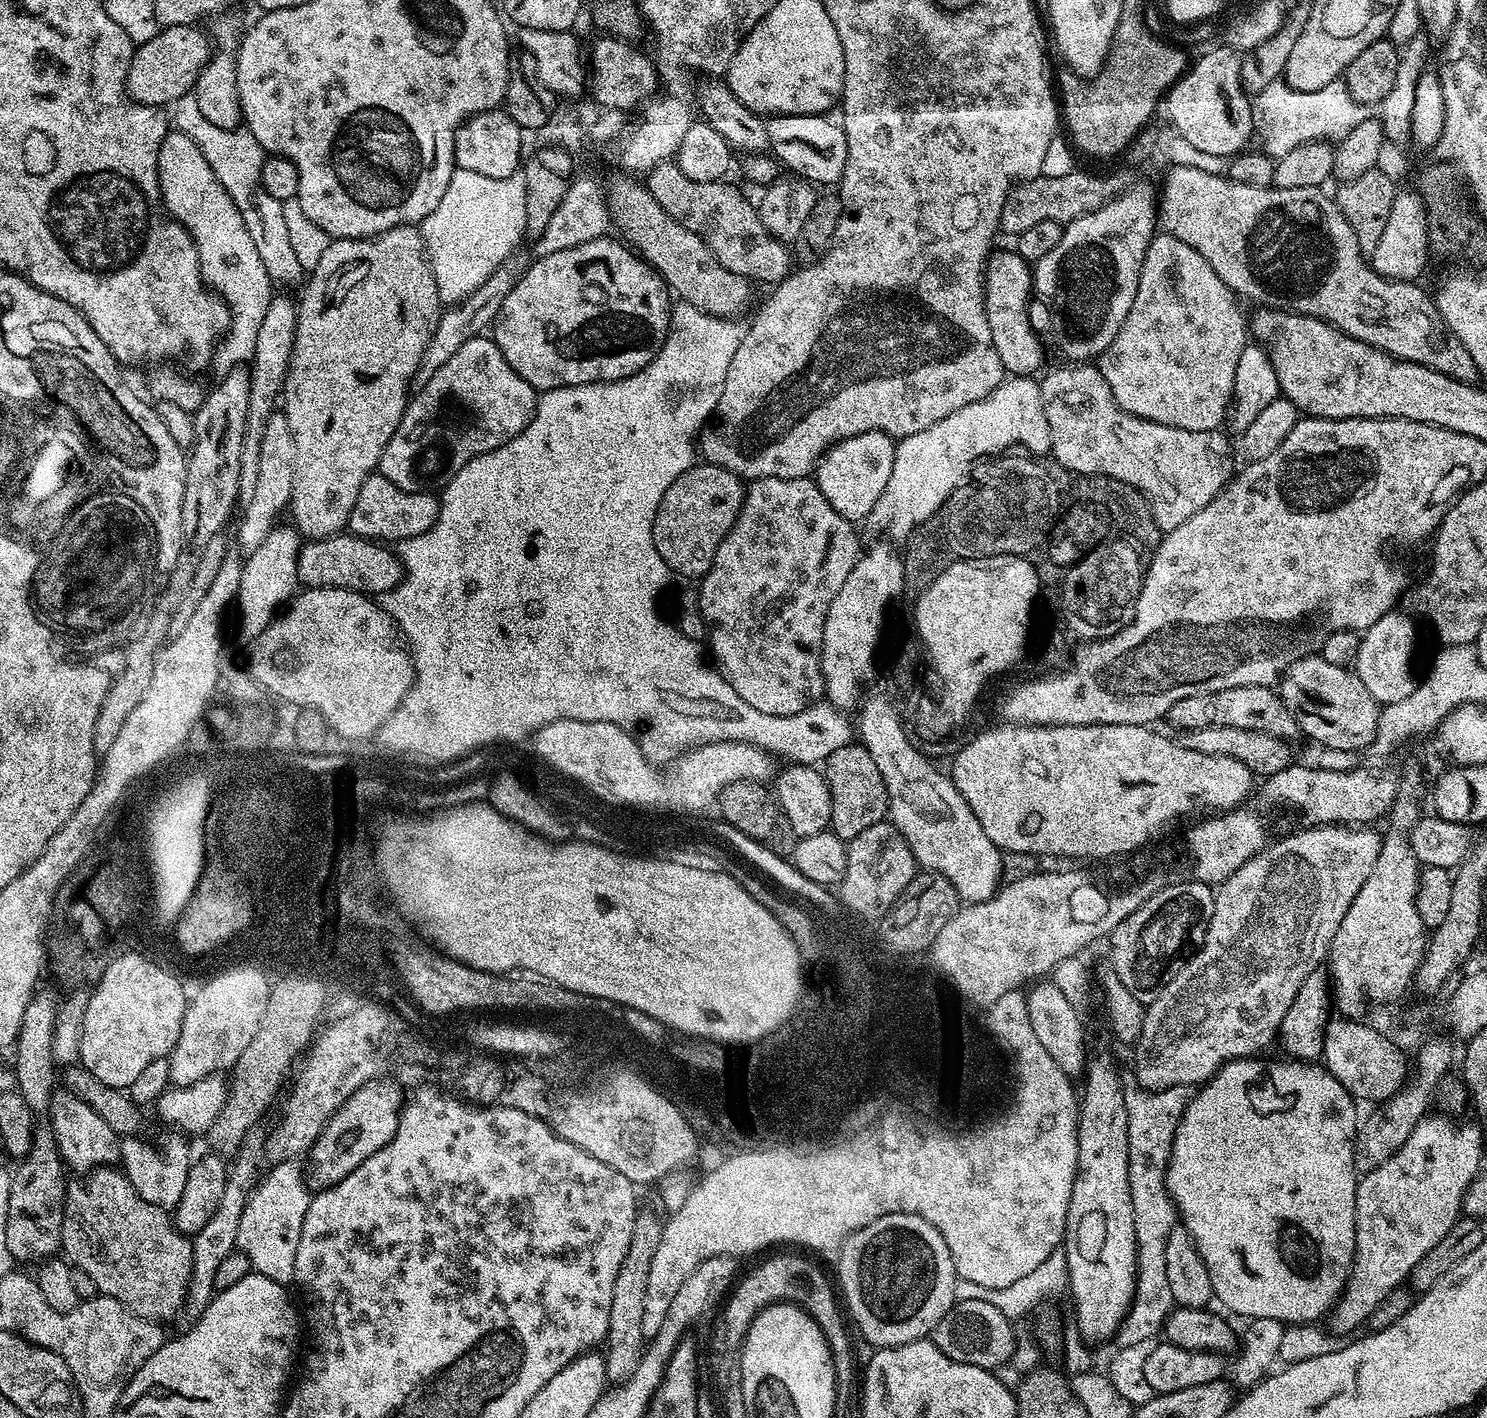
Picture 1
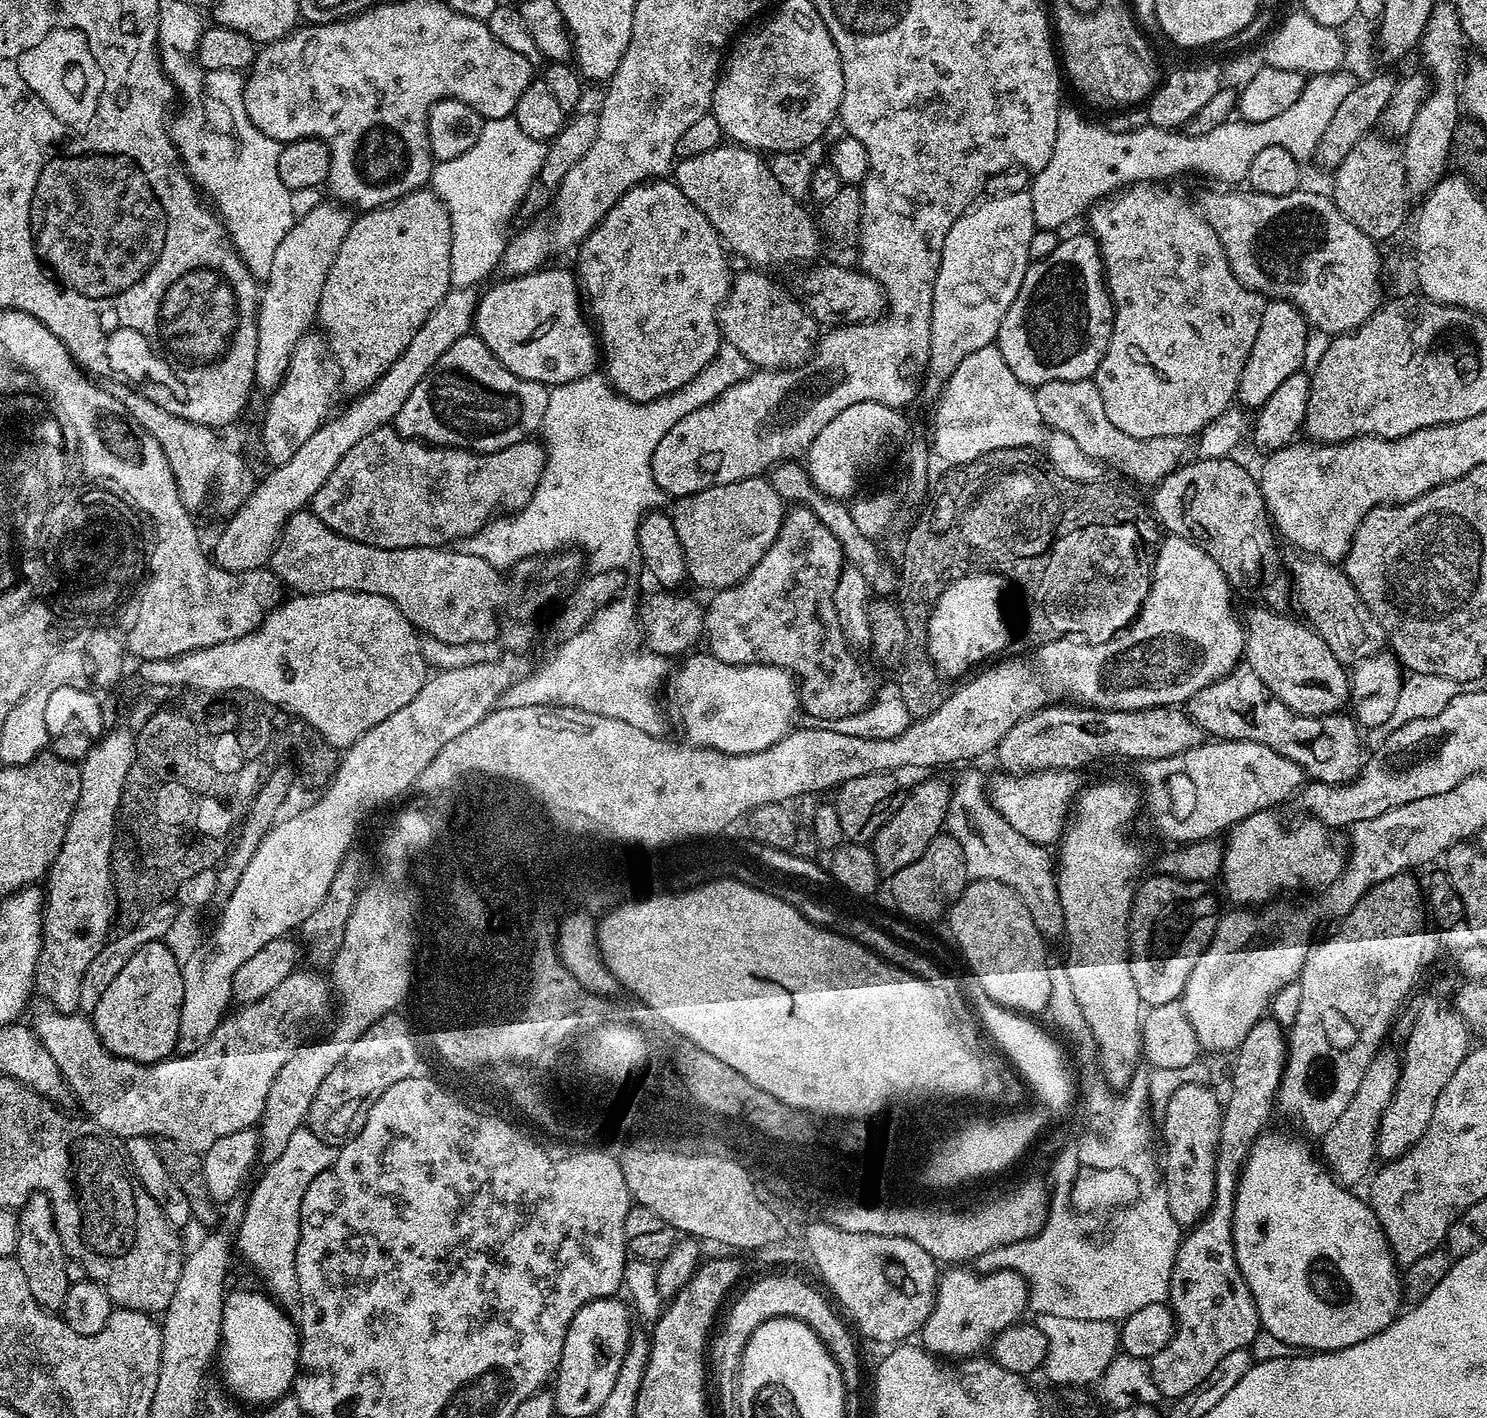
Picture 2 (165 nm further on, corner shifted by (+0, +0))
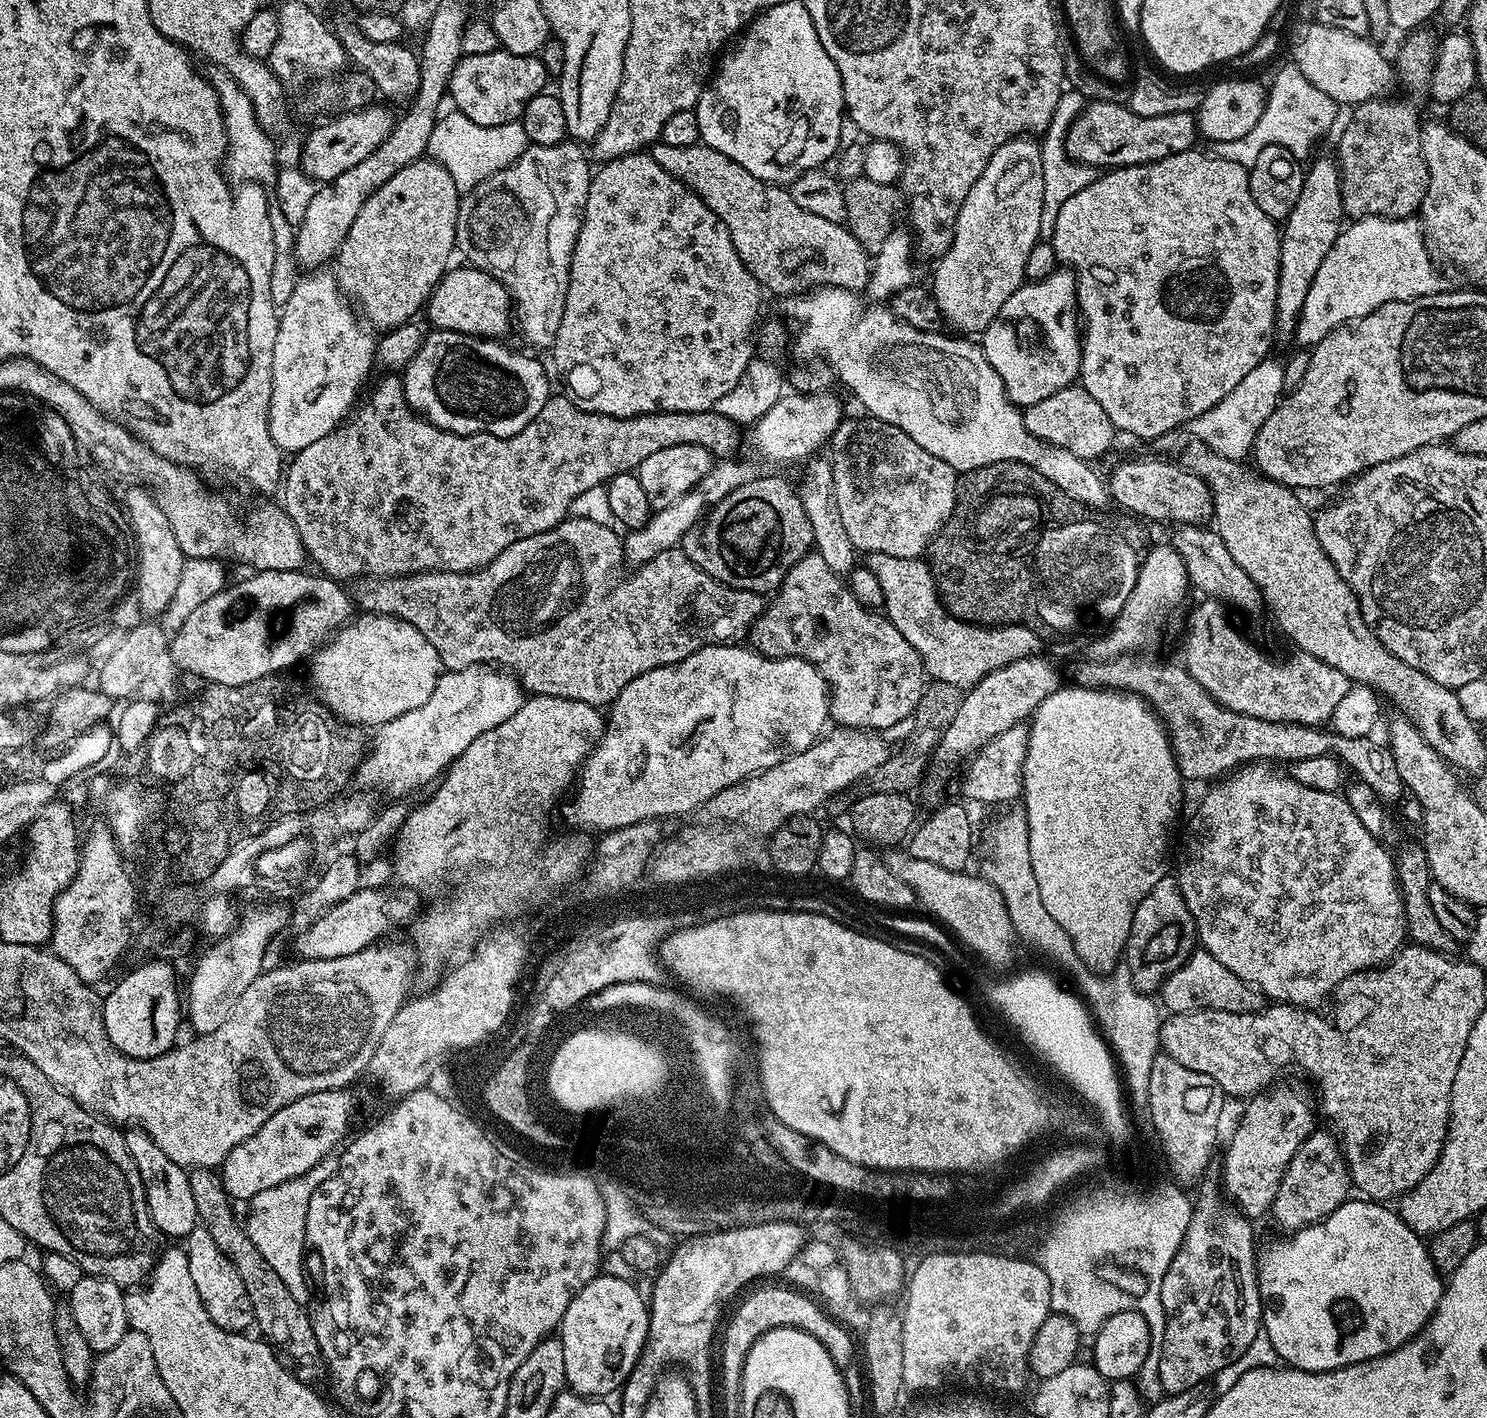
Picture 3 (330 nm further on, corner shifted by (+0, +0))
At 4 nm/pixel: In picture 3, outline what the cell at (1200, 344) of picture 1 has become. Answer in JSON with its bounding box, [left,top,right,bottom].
[1050,150,1281,441]

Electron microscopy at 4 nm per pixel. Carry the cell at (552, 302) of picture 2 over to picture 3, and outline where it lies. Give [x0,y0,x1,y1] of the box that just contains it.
[426,266,514,338]

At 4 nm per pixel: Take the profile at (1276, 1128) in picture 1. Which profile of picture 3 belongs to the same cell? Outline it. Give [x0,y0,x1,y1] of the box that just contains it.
[1256,1202,1446,1372]

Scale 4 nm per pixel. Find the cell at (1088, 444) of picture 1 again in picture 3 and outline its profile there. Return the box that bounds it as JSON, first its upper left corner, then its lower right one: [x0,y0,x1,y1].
[1023,386,1114,462]

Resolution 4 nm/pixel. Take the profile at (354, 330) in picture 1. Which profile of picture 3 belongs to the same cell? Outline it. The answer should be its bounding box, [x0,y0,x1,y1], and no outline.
[334,158,461,330]

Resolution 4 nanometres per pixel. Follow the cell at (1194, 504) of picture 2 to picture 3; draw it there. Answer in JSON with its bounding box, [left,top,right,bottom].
[1108,458,1213,526]

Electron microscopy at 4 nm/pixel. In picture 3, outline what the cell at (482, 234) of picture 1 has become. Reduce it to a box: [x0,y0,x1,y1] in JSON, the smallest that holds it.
[427,110,530,190]

